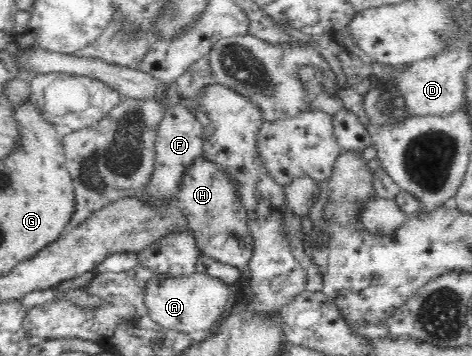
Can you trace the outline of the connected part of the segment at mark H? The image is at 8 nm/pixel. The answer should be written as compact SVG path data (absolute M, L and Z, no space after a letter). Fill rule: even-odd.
M199 156L185 174L179 192L174 195L175 204L183 211L188 226L196 239L198 250L221 264L246 270L253 256L253 234L247 227L247 213L241 204L234 182L218 164ZM217 234L227 235L225 246L211 246L211 238Z

